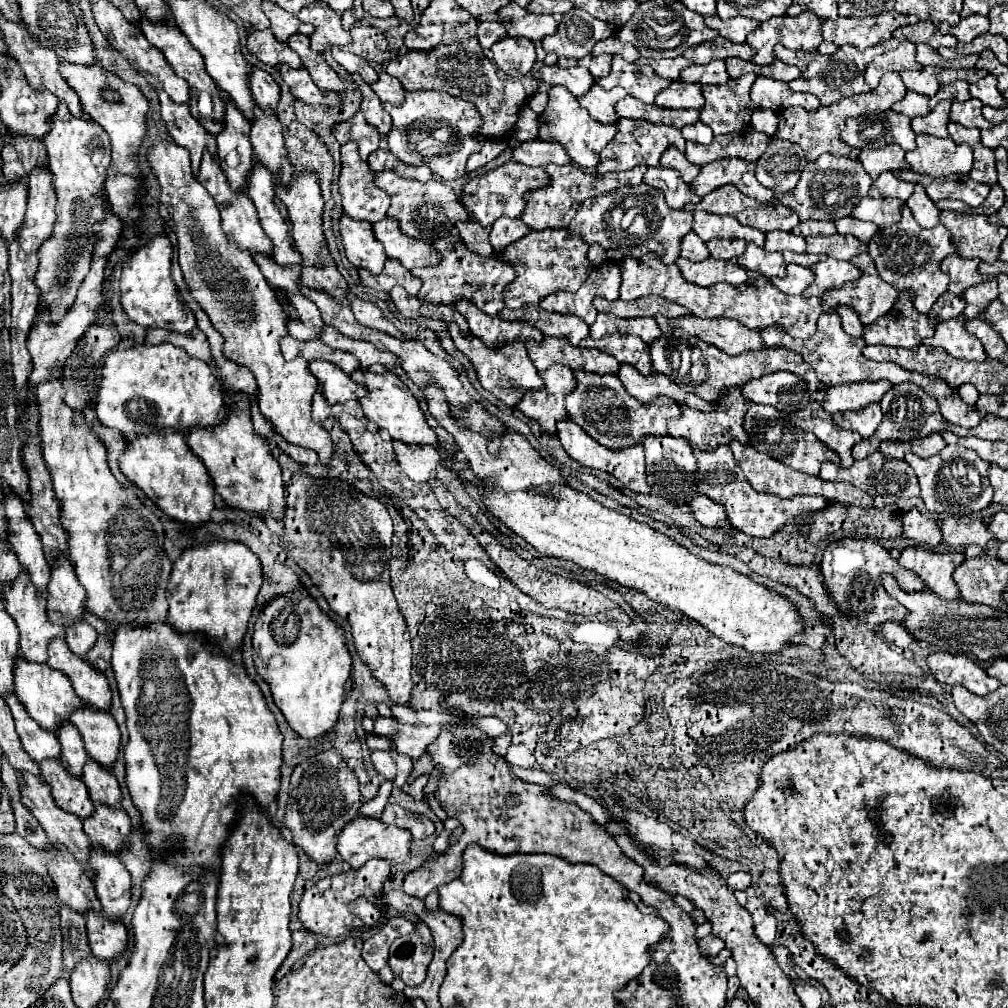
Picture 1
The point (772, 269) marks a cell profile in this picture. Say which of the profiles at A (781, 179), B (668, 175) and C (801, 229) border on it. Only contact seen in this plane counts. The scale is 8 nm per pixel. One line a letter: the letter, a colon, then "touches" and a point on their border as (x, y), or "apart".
A: apart
B: apart
C: apart

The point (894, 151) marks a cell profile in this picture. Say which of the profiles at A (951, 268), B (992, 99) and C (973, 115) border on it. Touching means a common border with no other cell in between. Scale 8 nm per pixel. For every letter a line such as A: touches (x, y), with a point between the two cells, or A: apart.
A: apart
B: apart
C: apart

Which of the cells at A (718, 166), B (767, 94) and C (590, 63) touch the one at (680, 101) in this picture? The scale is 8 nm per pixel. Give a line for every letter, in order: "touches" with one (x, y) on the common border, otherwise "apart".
A: apart
B: apart
C: apart

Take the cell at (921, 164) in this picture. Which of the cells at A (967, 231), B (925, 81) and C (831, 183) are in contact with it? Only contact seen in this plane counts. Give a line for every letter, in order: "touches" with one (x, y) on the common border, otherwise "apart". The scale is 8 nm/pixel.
A: apart
B: apart
C: apart

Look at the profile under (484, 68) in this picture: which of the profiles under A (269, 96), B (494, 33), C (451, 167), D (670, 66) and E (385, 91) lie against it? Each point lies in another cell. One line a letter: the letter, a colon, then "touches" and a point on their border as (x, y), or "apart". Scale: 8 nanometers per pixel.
A: apart
B: touches (479, 43)
C: touches (458, 97)
D: apart
E: touches (394, 77)

